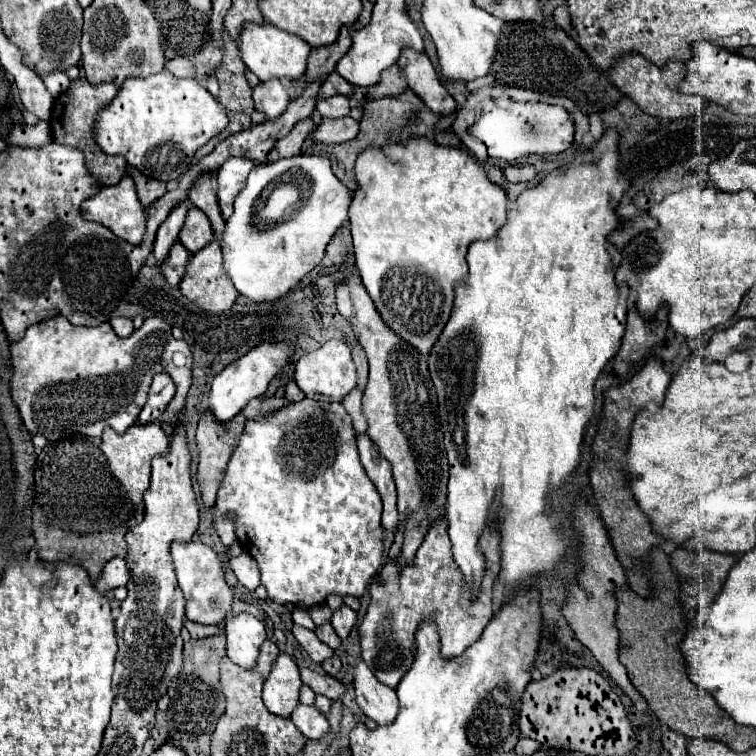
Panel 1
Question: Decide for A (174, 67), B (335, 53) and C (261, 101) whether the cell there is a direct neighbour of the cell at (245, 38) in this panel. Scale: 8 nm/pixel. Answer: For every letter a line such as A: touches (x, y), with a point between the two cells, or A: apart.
A: apart
B: touches (306, 62)
C: touches (272, 78)

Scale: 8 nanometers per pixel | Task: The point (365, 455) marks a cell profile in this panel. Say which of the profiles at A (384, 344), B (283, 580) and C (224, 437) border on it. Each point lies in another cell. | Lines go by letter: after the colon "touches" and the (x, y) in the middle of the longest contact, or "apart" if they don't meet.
A: touches (390, 472)
B: touches (370, 481)
C: apart

